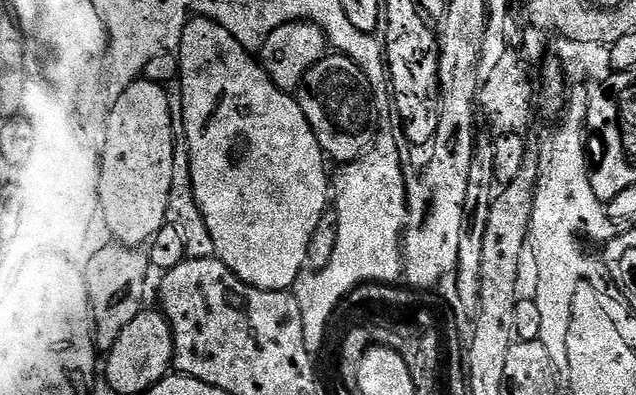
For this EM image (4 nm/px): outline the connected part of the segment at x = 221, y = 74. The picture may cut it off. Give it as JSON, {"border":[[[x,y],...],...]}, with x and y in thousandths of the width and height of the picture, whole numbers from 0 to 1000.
{"border":[[[308,41],[297,51],[292,76],[289,76],[289,91],[285,114],[278,124],[278,144],[281,142],[281,192],[288,200],[288,284],[285,273],[285,324],[294,332],[294,375],[300,382],[300,458],[297,458],[299,473],[307,489],[307,514],[311,516],[314,539],[318,544],[319,559],[322,562],[325,580],[329,582],[335,613],[338,615],[336,646],[343,656],[351,661],[354,673],[360,673],[360,684],[366,684],[377,699],[381,709],[388,719],[395,719],[401,729],[415,729],[420,739],[443,739],[447,734],[456,732],[459,722],[472,706],[470,686],[478,684],[480,671],[483,668],[483,628],[487,623],[489,608],[494,603],[495,587],[500,582],[502,572],[509,565],[508,544],[516,544],[517,537],[517,499],[524,486],[524,466],[517,453],[517,435],[514,446],[514,415],[516,408],[511,403],[511,387],[508,382],[508,367],[502,362],[502,347],[498,342],[497,327],[492,322],[489,327],[489,314],[483,306],[483,294],[476,286],[476,273],[462,253],[458,243],[450,243],[443,233],[440,215],[434,205],[428,203],[426,190],[421,187],[418,172],[414,170],[412,159],[406,149],[401,152],[393,129],[384,122],[374,101],[369,99],[366,84],[363,84],[358,71],[341,58],[338,51],[329,51],[322,41]]]}

